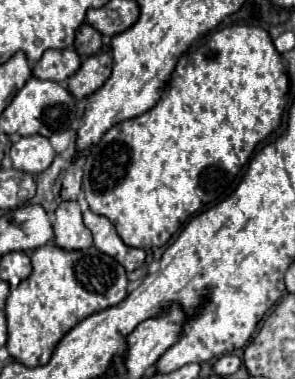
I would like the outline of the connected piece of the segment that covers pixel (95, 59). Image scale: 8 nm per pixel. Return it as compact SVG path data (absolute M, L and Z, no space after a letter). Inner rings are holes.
M96 53L96 55L84 59L82 67L68 79L68 91L76 99L90 97L112 75L112 63L114 61L112 61L110 53Z

